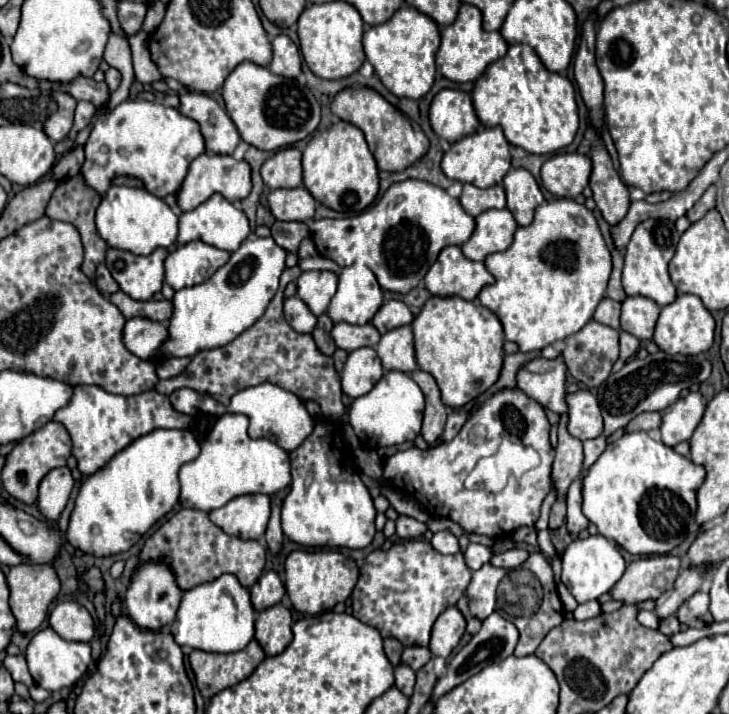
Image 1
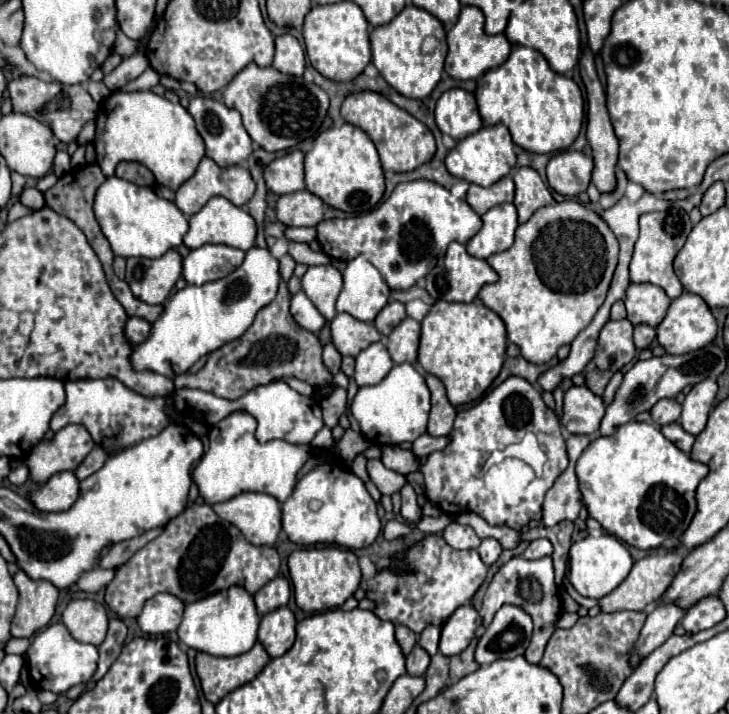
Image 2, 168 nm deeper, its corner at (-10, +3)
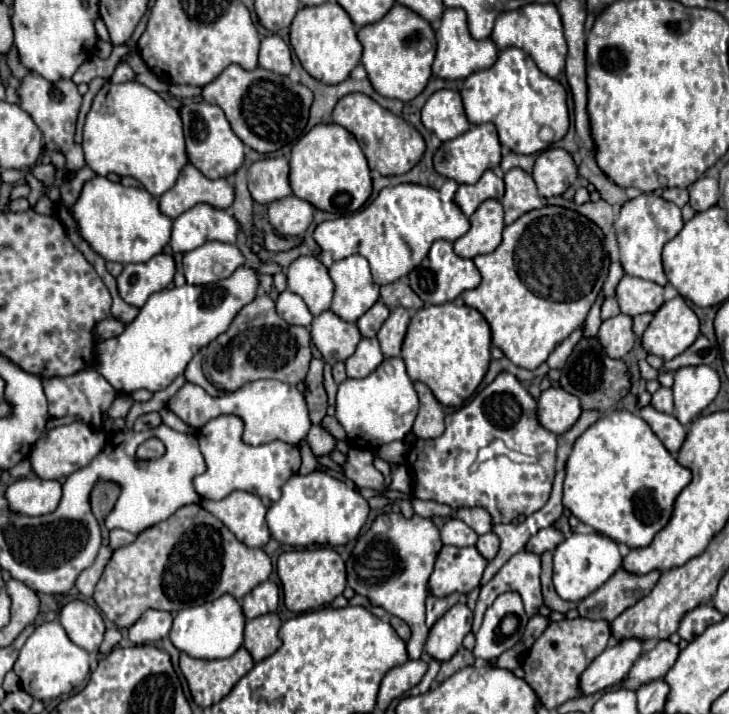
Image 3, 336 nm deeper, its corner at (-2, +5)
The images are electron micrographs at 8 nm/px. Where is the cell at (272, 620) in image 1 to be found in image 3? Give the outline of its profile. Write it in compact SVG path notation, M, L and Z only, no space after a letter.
M276 613L262 615L260 619L252 619L246 623L244 647L248 649L248 653L256 663L270 657L280 647L280 639L278 639L280 625L282 623Z

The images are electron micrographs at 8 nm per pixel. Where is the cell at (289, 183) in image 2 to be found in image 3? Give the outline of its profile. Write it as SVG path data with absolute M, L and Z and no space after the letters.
M270 157L252 163L248 169L248 189L256 203L270 205L292 193L288 185L288 159Z

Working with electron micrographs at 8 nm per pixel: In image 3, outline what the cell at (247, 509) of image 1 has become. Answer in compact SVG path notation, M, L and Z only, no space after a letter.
M234 491L222 501L202 501L206 511L212 511L246 547L262 547L270 539L266 525L266 507L258 495Z

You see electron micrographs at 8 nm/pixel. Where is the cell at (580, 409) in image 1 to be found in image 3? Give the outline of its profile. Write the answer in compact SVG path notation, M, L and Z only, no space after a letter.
M550 387L542 391L536 403L540 425L556 435L568 431L582 413L580 403L576 403L576 397L568 395L562 387Z

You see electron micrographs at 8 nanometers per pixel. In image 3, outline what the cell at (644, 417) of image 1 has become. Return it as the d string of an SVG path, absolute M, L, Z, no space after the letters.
M660 387L654 395L650 405L662 413L672 413L674 411L674 403L672 403L672 391L668 387Z

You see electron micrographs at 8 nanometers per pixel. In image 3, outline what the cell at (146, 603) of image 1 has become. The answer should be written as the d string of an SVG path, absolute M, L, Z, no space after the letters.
M146 611L132 627L130 627L130 641L134 645L142 645L148 641L158 641L168 637L172 627L172 615L168 611Z

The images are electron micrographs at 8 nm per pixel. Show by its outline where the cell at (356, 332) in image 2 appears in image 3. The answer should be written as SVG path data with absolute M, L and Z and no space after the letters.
M324 311L312 319L310 337L316 349L322 353L324 361L330 365L346 361L356 351L356 345L362 339L354 323L342 321L332 311Z

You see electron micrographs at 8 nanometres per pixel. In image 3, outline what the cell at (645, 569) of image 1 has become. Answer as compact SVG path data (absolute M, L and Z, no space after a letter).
M618 569L600 589L576 605L578 613L586 619L604 619L610 623L622 611L646 597L656 585L658 577L660 571L652 571L648 575L632 575L624 569Z

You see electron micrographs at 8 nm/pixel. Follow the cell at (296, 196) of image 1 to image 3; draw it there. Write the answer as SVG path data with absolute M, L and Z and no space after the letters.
M294 195L274 201L268 207L268 221L272 223L272 227L278 231L278 235L288 235L290 239L306 233L308 225L312 223L312 215L314 207Z

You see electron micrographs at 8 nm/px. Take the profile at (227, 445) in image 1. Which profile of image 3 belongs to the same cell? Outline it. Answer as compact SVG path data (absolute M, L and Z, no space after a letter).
M220 415L212 419L200 433L200 451L206 459L206 473L198 475L194 479L196 493L202 499L224 499L232 491L248 491L256 493L258 497L266 501L276 501L280 499L280 487L298 473L300 469L300 449L296 445L284 443L284 441L272 441L266 445L246 445L242 441L242 429L244 423L236 415Z

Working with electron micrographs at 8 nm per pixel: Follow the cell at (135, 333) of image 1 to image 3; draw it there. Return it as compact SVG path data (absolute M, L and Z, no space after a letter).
M102 319L96 327L94 327L94 335L98 341L104 341L104 339L110 339L110 337L116 337L120 335L120 331L124 331L124 323L120 323L118 319Z

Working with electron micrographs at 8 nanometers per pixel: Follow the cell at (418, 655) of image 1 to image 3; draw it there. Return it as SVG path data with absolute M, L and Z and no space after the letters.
M452 593L444 599L438 599L438 597L428 597L426 599L426 625L432 627L452 605L456 605L458 601L462 599L460 593Z

